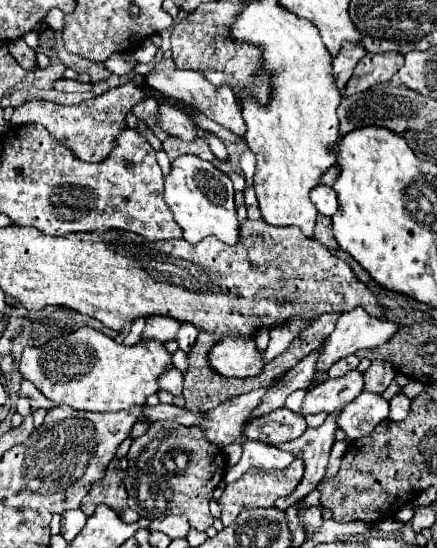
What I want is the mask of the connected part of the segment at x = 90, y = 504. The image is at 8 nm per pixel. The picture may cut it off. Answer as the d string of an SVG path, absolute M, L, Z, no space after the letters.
M112 458L102 480L92 484L92 490L82 500L80 510L90 516L98 504L108 504L126 522L136 522L140 516L128 508L128 494L124 488L124 476L128 474L128 458Z

